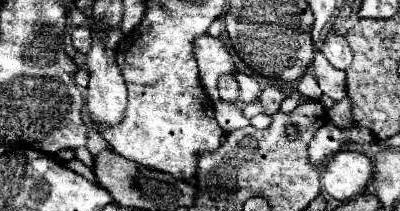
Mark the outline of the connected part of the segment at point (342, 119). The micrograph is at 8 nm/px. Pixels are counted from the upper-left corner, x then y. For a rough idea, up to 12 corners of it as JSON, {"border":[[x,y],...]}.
{"border":[[347,98],[327,112],[337,128],[353,124],[351,104]]}

